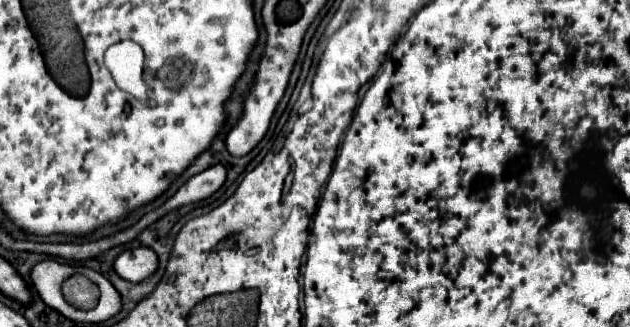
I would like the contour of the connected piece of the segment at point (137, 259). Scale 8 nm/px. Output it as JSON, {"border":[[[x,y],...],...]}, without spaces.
{"border":[[[147,246],[125,250],[115,258],[113,268],[123,280],[141,282],[157,270],[157,254]]]}

